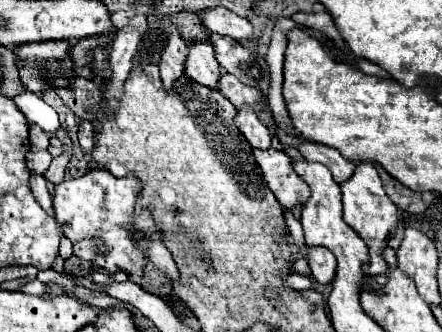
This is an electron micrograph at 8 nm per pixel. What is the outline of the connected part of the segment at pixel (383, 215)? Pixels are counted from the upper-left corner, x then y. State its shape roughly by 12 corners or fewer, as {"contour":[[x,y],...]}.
{"contour":[[371,163],[341,185],[343,219],[369,249],[367,275],[401,221]]}

